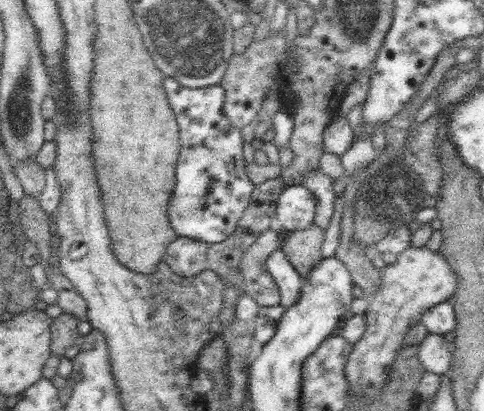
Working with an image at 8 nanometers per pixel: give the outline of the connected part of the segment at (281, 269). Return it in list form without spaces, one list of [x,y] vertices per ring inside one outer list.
[[[279,247],[267,258],[266,268],[278,285],[280,304],[286,310],[302,295],[304,279],[299,275],[299,272],[293,265],[291,265],[282,248]]]

